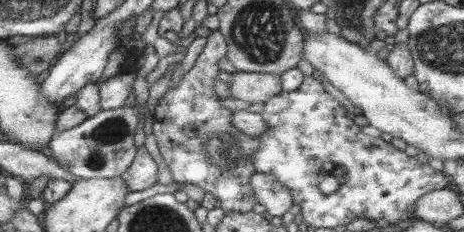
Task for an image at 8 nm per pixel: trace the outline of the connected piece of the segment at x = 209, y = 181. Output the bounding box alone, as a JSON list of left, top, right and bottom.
[153,30,261,211]

